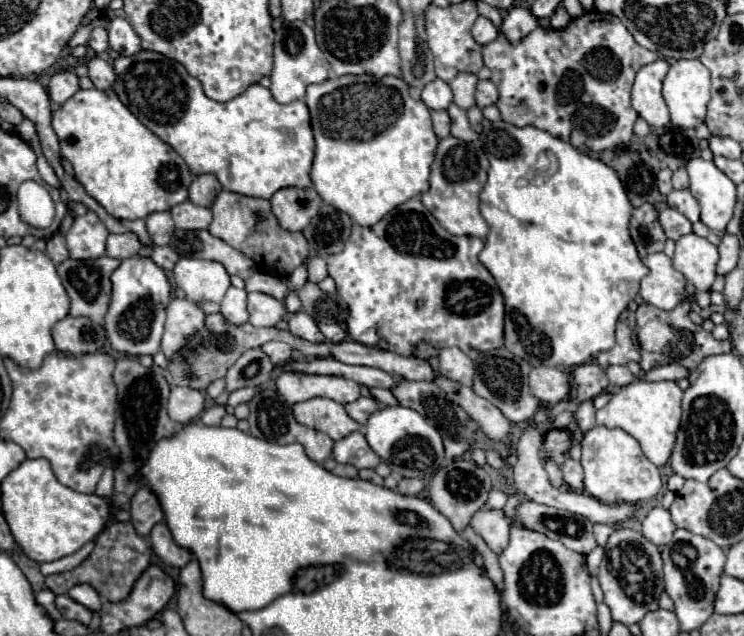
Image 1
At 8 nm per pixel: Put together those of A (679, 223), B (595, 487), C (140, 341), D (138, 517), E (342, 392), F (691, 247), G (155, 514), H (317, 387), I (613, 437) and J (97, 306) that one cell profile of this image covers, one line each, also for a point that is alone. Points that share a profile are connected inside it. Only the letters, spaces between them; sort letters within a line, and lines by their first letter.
A
B I
C
D G
E H
F
J

